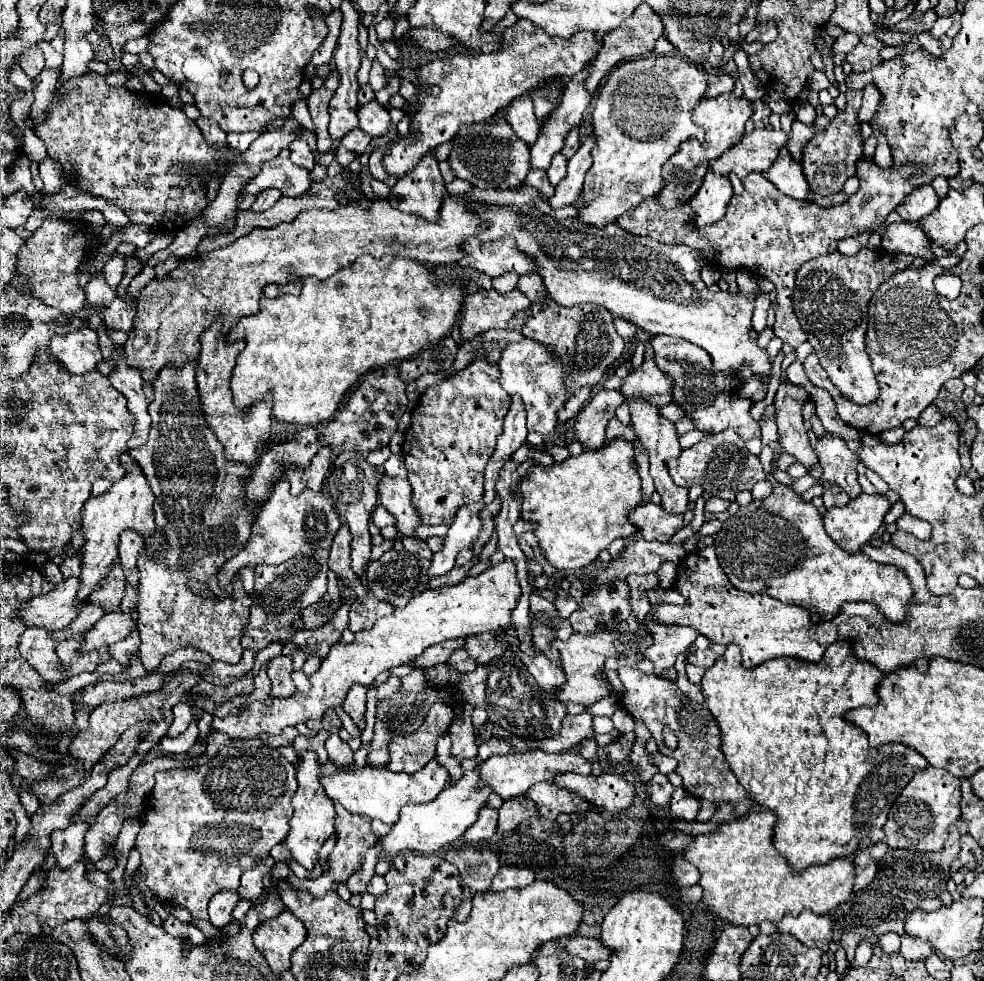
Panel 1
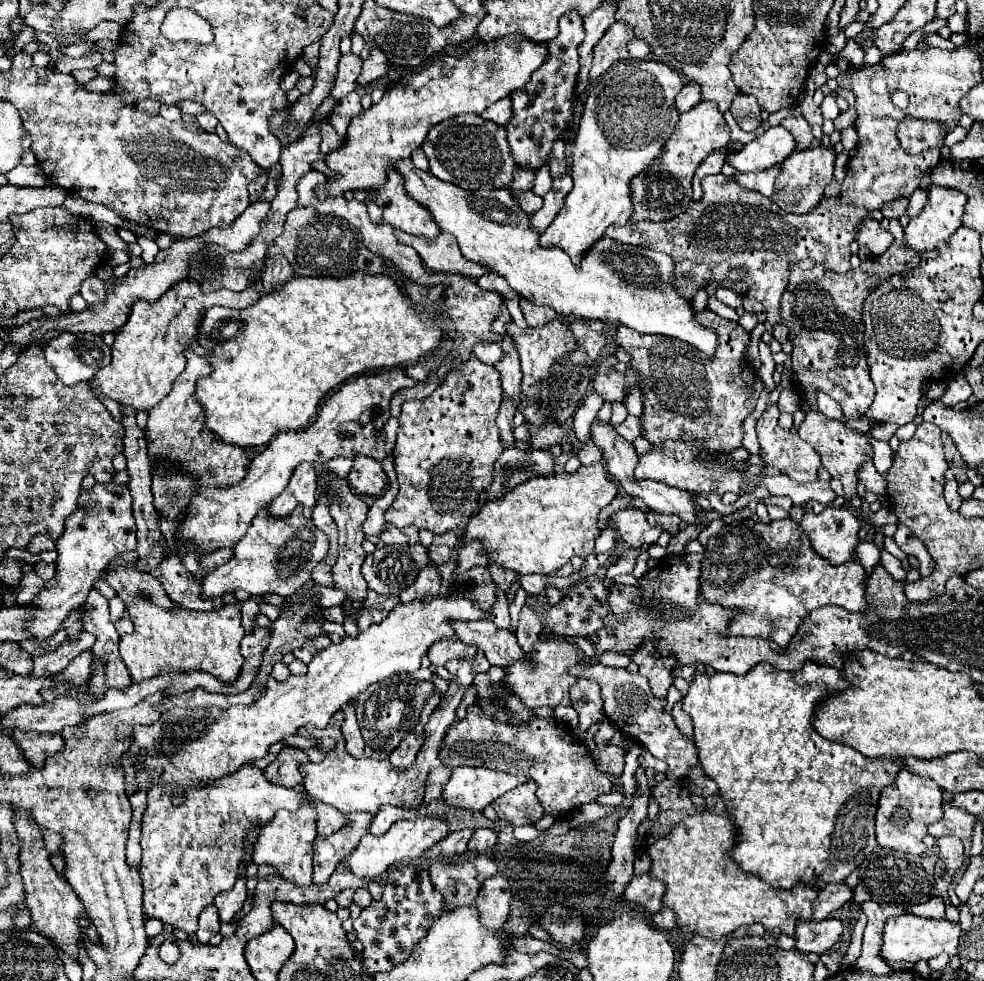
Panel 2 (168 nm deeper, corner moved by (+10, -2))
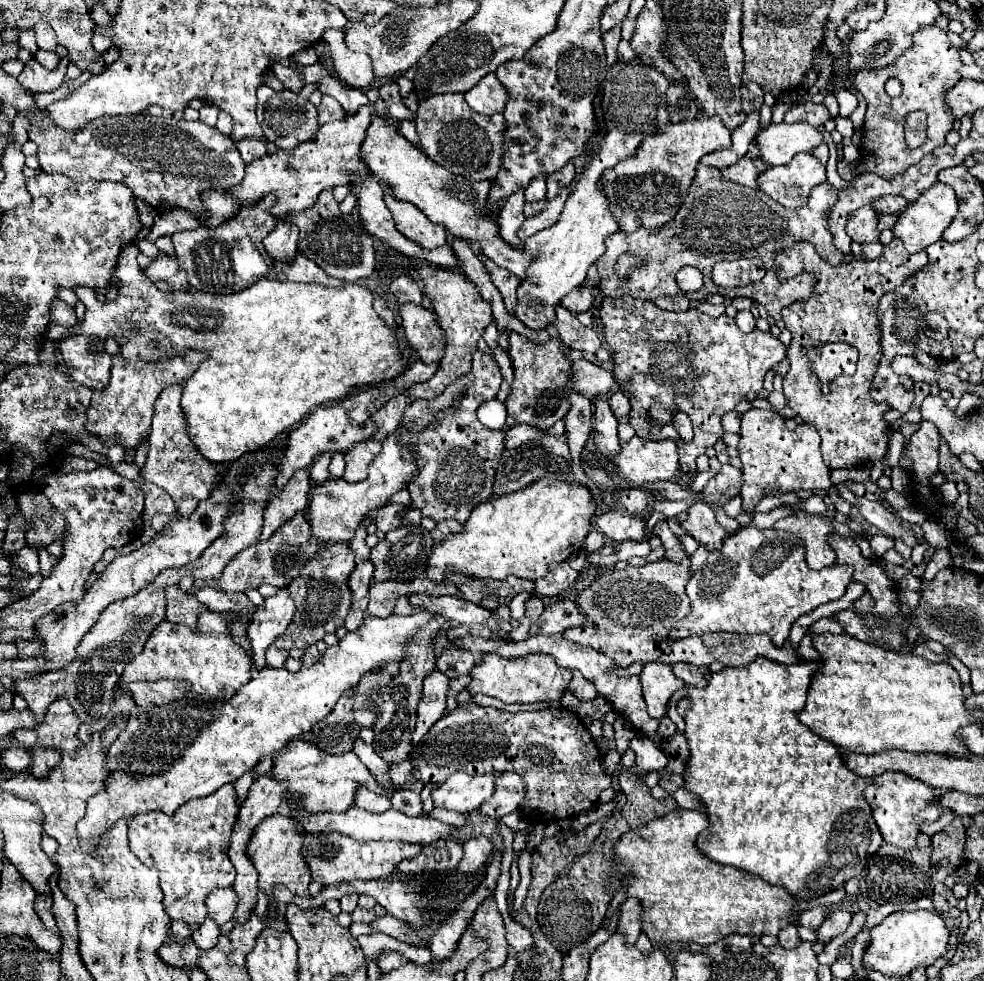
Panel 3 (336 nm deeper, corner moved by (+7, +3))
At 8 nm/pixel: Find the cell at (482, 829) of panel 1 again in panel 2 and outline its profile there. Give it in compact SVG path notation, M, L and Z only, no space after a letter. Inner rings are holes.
M463 829L463 831L455 831L455 833L449 833L445 839L441 839L433 851L437 855L445 855L445 857L451 857L451 855L463 855L467 851L467 841L471 839L473 831L471 829Z

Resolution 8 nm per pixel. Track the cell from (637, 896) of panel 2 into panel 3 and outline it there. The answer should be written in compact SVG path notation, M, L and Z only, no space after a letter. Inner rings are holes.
M628 898L620 906L618 930L626 934L628 944L634 944L642 932L642 910L644 910L644 906L636 898Z

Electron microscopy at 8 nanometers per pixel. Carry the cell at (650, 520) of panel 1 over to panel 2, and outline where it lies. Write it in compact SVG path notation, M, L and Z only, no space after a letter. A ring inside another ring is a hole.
M621 509L611 515L611 521L623 543L627 543L629 547L653 545L661 535L661 527L651 527L645 515L635 509Z

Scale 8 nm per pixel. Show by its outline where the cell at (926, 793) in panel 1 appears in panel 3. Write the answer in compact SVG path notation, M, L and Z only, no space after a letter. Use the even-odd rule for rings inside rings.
M896 770L876 776L874 784L870 784L864 790L864 794L866 794L868 804L872 806L872 816L880 828L882 838L904 850L918 846L920 824L924 820L936 820L940 816L940 802L936 800L936 790Z

